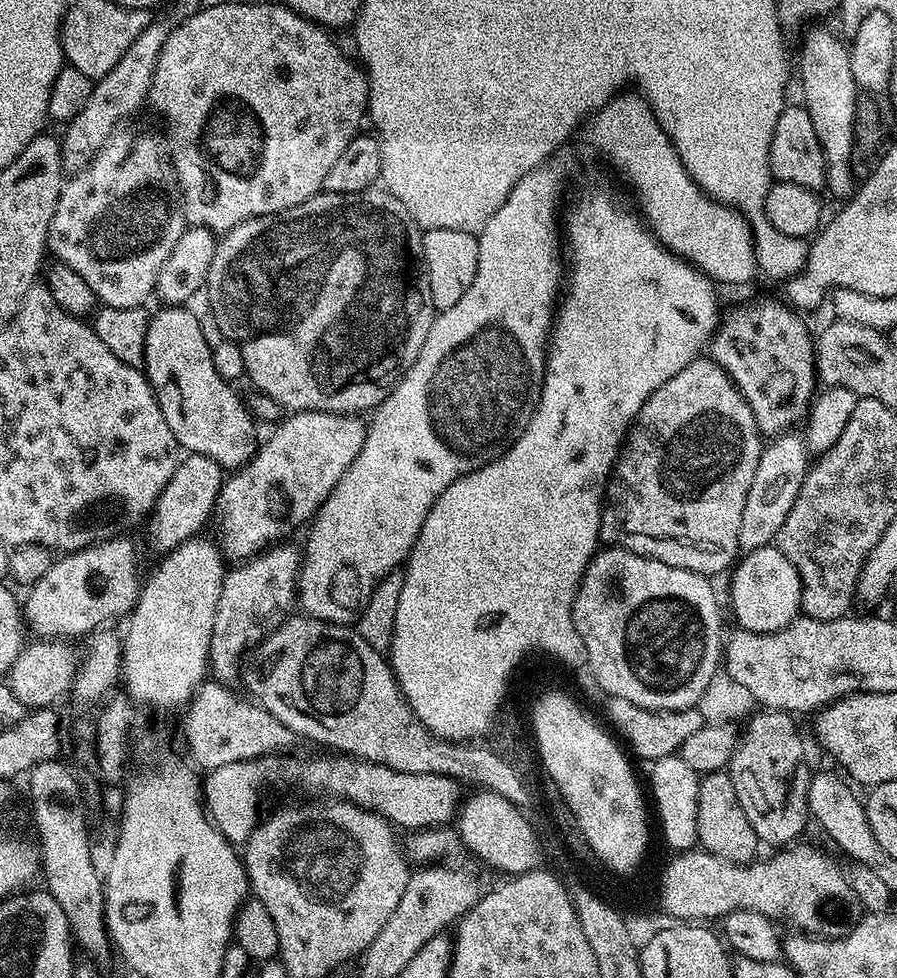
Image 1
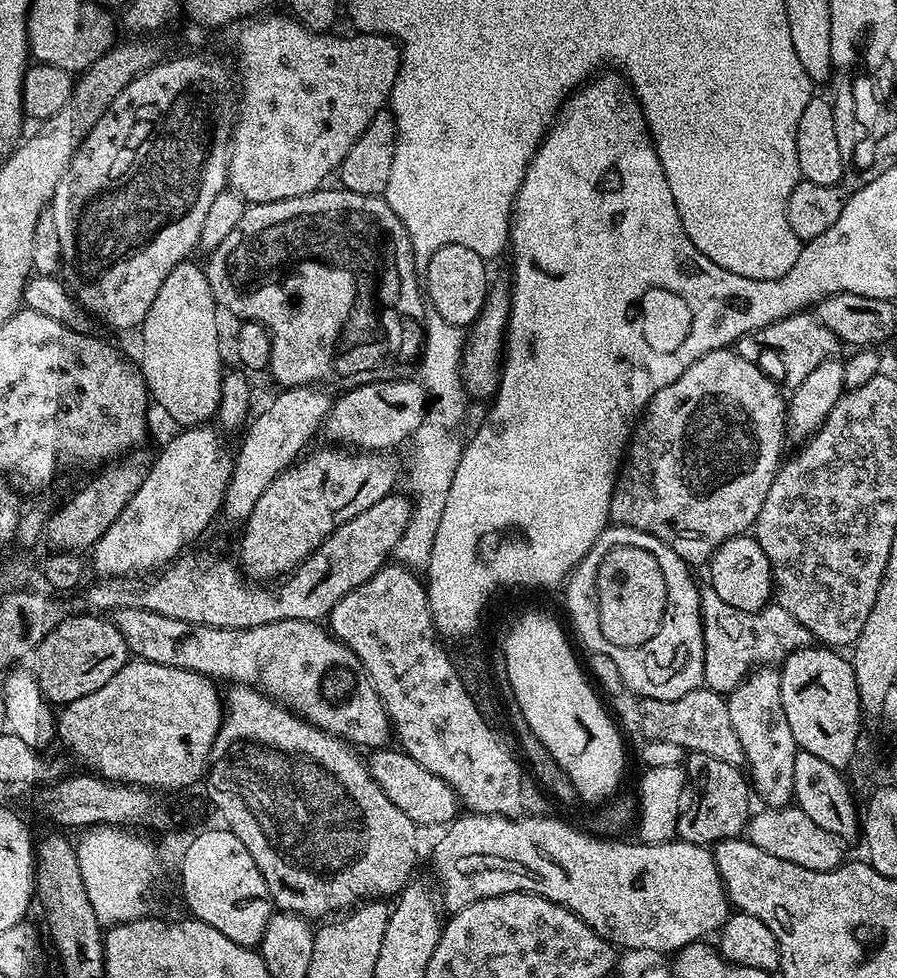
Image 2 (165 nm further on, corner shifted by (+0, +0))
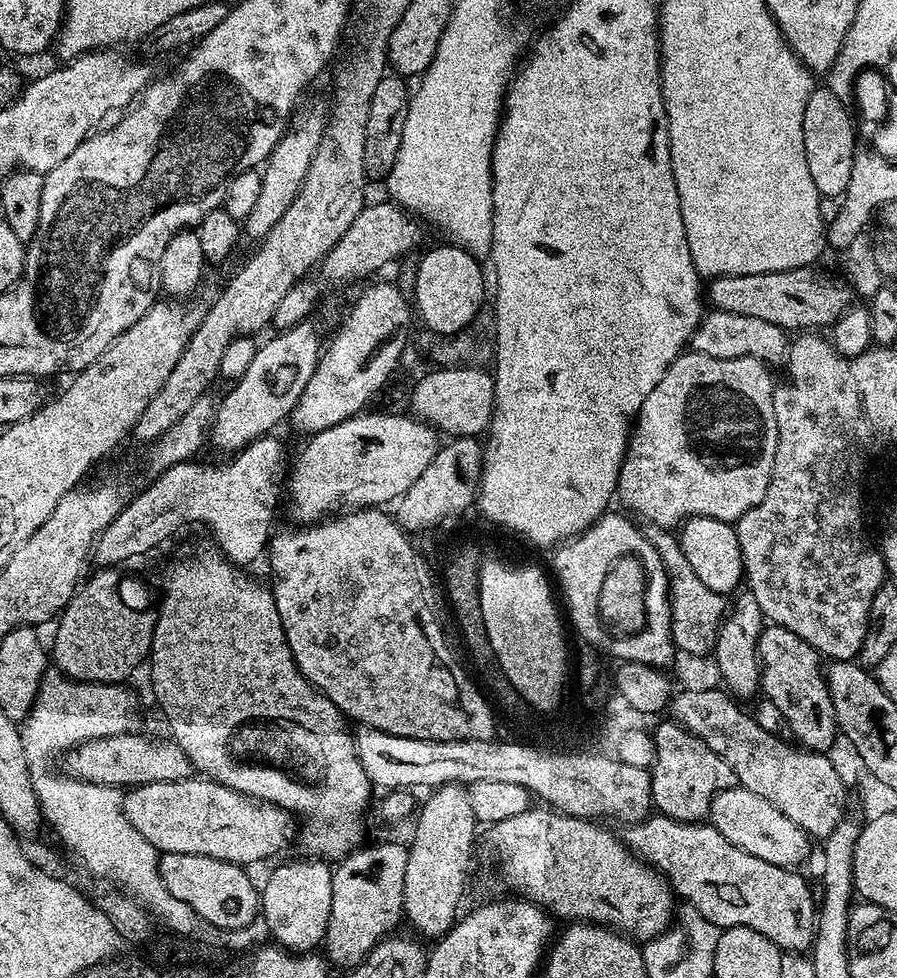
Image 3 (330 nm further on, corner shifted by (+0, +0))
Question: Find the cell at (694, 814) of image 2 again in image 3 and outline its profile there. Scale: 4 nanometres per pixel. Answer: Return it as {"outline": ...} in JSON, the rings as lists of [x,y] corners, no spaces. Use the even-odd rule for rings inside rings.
{"outline":[[[671,718],[660,720],[651,735],[656,751],[650,767],[652,808],[659,815],[681,820],[683,824],[703,821],[709,815],[712,799],[720,791],[737,786],[734,770],[730,770],[730,766],[702,742],[702,738],[690,734]]]}

